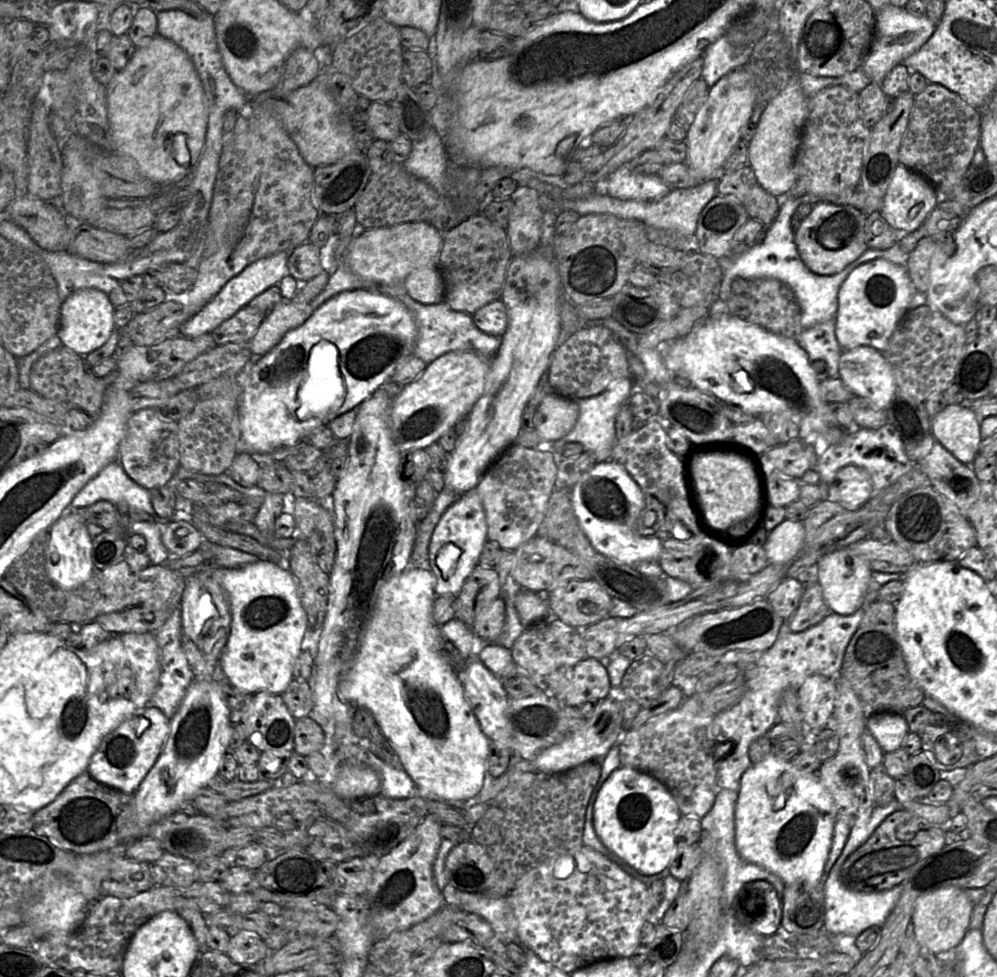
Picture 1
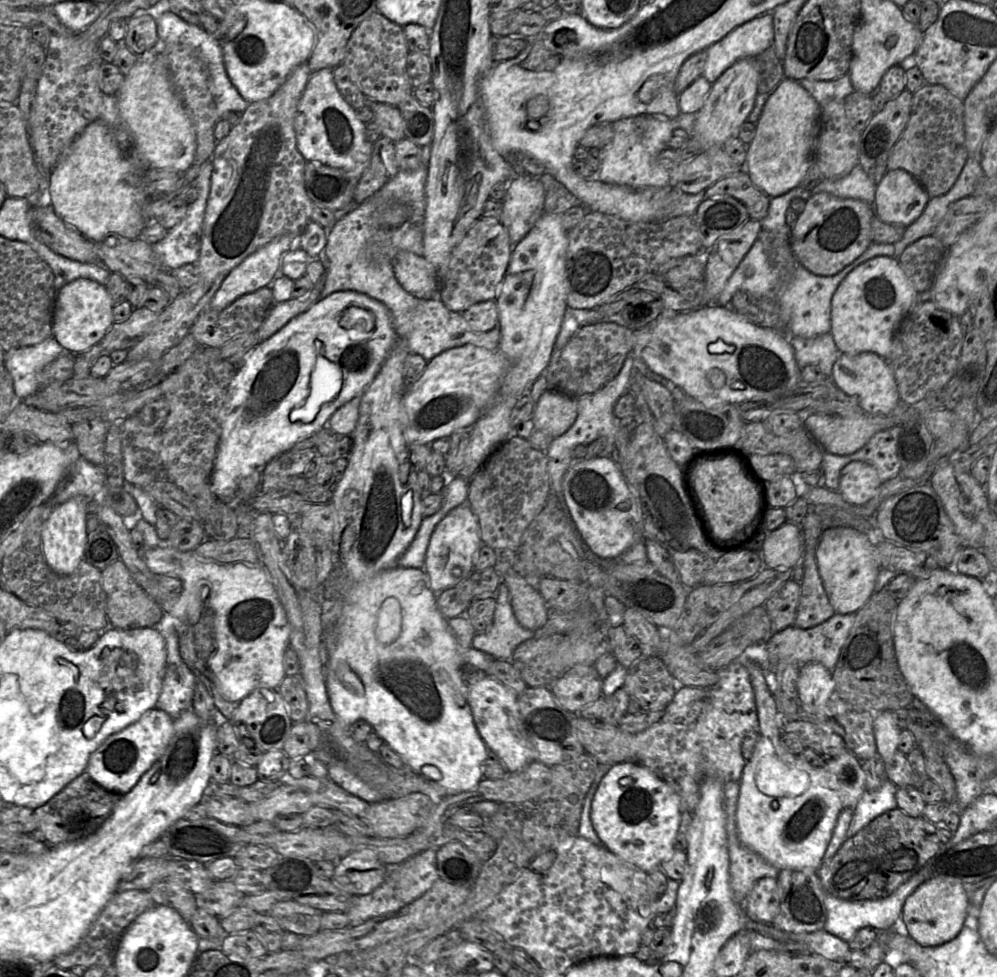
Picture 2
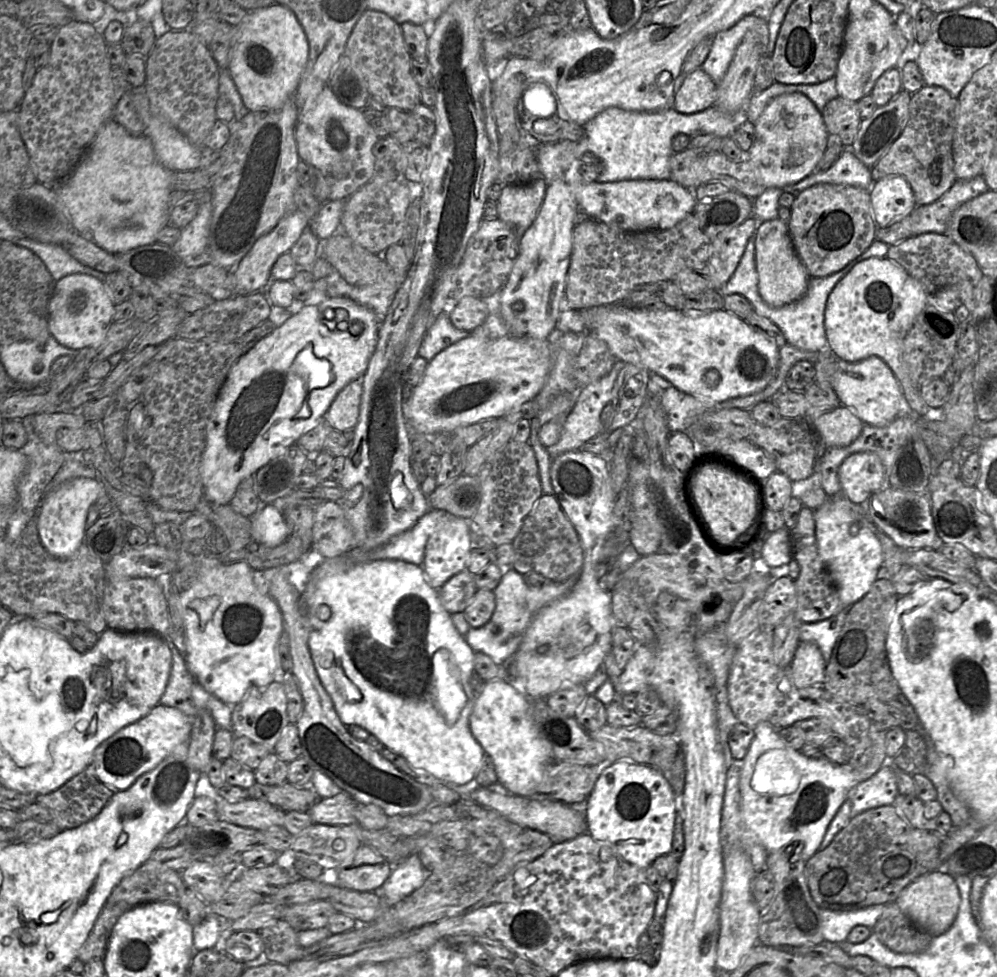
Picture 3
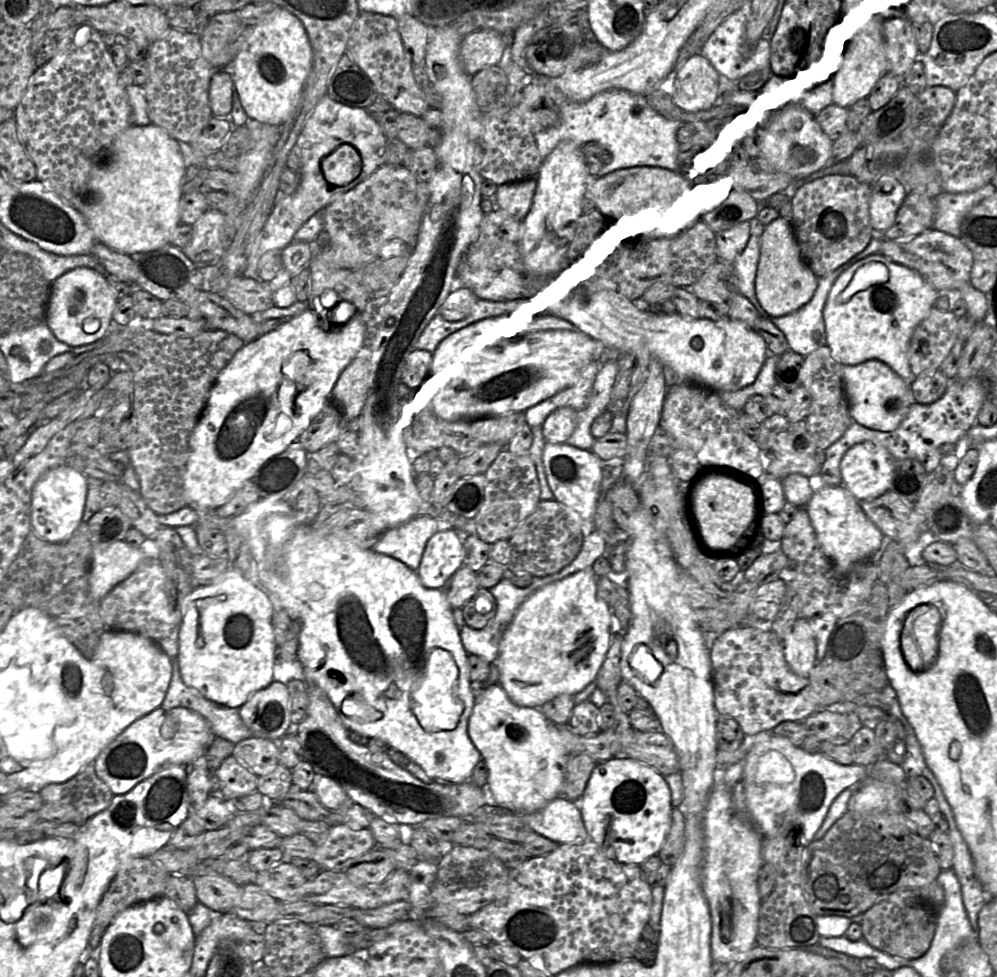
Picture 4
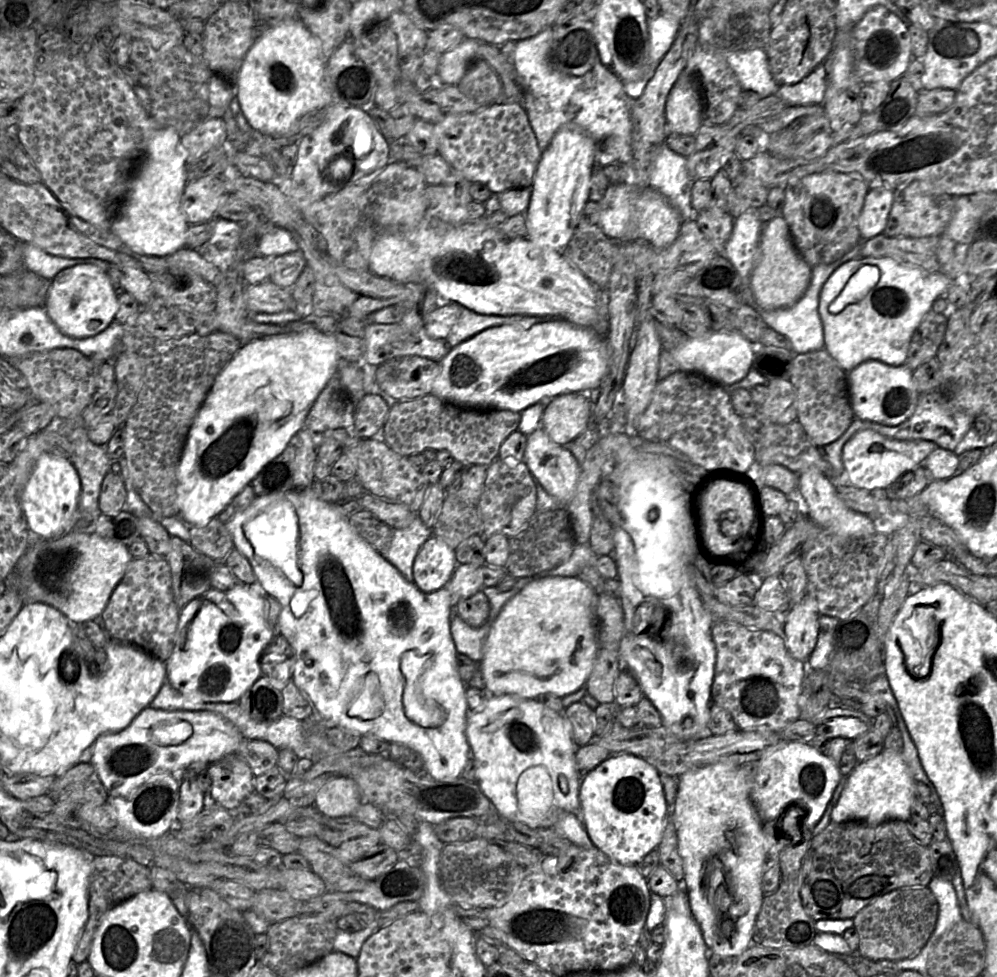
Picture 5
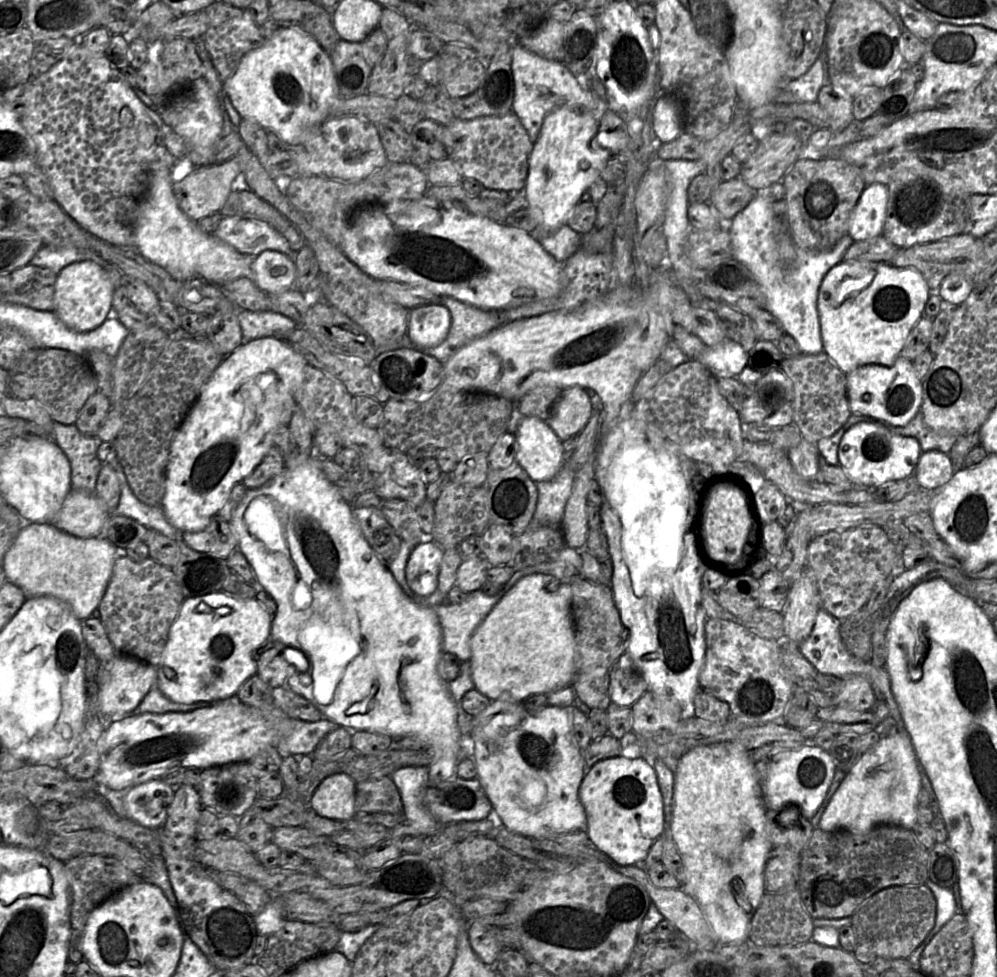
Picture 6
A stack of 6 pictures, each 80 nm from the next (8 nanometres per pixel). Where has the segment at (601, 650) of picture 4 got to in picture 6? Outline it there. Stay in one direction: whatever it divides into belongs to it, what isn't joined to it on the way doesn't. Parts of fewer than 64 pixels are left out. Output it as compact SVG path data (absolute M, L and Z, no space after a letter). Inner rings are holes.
M531 574L509 589L474 631L469 660L475 689L489 700L523 702L534 694L548 694L573 683L576 677L576 634L571 613L570 581Z

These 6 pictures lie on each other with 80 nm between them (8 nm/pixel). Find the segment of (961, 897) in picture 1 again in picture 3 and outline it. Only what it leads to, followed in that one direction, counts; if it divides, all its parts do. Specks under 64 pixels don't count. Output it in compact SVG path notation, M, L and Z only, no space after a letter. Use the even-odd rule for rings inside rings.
M935 870L912 882L895 902L913 925L935 937L945 933L953 925L960 901L961 895L955 877L943 870Z

